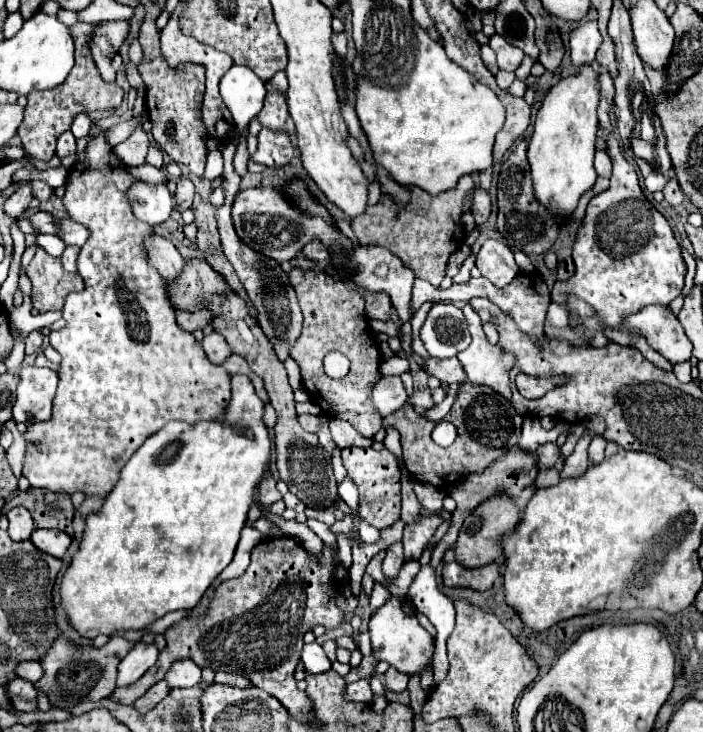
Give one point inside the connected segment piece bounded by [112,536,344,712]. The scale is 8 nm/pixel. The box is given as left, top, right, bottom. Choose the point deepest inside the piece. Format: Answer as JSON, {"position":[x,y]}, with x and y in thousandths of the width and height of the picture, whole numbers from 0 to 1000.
{"position":[361,858]}

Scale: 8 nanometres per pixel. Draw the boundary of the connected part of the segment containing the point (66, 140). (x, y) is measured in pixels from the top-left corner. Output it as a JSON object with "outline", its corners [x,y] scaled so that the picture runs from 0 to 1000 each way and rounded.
{"outline":[[[91,180],[83,189],[83,197],[80,197],[80,213],[83,216],[91,216],[91,213],[105,210],[105,208],[108,208],[108,189],[100,180]]]}

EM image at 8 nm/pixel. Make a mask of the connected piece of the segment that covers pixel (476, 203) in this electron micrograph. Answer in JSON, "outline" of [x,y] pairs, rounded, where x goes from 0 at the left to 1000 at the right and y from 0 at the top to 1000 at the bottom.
{"outline":[[[677,257],[671,265],[671,292],[677,298],[677,306],[691,303],[697,295],[697,268],[686,257]]]}

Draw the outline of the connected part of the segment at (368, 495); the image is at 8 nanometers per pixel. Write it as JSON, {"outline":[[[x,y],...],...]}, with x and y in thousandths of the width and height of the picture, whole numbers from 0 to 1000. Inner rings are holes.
{"outline":[[[489,612],[486,631],[512,675],[512,708],[538,724],[569,710],[569,642],[563,623],[555,615],[535,617],[532,612]]]}

